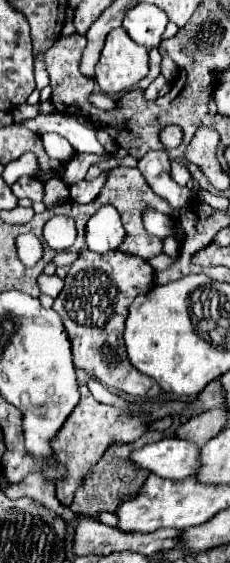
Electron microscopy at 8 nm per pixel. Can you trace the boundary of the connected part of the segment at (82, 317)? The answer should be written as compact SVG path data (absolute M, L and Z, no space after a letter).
M84 248L64 278L64 288L52 306L60 314L74 346L74 366L86 370L98 382L110 388L124 390L126 394L140 398L156 398L162 394L162 388L132 366L130 358L126 356L122 334L128 318L128 306L138 294L148 292L152 286L154 270L146 260L122 254L118 250L96 254Z

